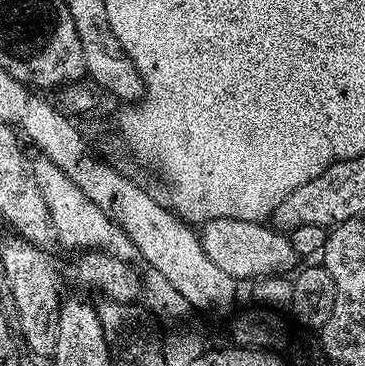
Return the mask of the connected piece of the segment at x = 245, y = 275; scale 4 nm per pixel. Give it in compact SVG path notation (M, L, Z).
M228 217L209 219L207 223L201 224L200 238L208 258L217 267L224 269L224 273L231 275L235 281L242 281L242 279L253 281L261 279L263 275L286 275L293 272L300 263L296 249L292 249L289 234L265 222L253 223Z

